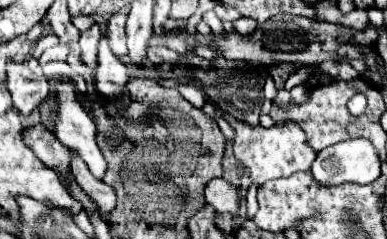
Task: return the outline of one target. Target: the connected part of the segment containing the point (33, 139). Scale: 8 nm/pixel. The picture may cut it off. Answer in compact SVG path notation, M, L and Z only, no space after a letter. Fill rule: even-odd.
M38 124L38 126L32 126L32 128L24 130L24 142L58 176L64 176L68 182L72 180L70 150L58 142L58 138L54 136L54 132L50 132L46 126Z

